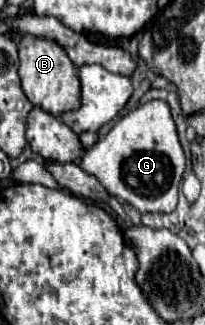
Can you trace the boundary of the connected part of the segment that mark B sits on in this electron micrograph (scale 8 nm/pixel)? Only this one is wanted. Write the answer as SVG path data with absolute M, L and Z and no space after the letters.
M26 33L18 41L18 57L20 57L18 75L22 81L22 89L32 105L38 105L52 115L60 115L60 113L76 109L80 105L78 69L56 41L34 37L34 35Z

